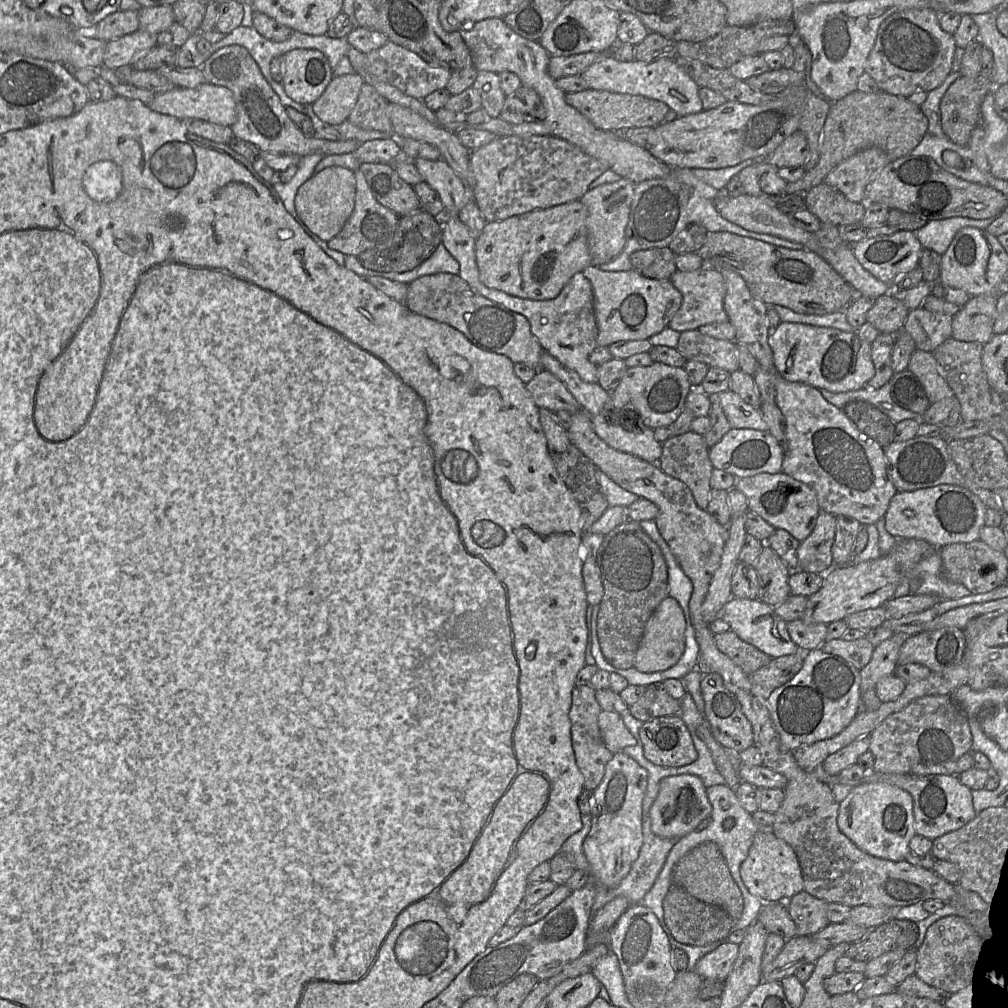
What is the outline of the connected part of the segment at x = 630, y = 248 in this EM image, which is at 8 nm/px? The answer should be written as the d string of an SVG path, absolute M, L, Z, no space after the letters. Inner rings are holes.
M672 168L667 177L636 184L625 229L625 245L617 257L598 267L603 271L629 271L632 269L630 255L633 252L668 247L679 232L692 223L703 226L707 232L730 232L788 249L804 249L800 243L770 234L752 232L726 220L715 207L714 200L719 194L719 190L698 179L688 168Z

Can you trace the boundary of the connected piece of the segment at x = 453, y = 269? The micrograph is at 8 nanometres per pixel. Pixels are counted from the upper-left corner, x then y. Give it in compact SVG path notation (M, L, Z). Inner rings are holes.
M442 243L426 261L413 270L403 273L395 273L377 272L368 269L369 272L378 275L377 277L389 278L389 280L407 285L421 276L436 273L459 274L459 270L460 266L458 261L448 252Z

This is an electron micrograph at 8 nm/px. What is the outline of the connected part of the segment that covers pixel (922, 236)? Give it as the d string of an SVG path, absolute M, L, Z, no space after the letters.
M951 217L943 220L929 221L915 232L923 249L930 249L942 255L949 247L955 234L964 227L986 230L994 218L975 220L967 217Z

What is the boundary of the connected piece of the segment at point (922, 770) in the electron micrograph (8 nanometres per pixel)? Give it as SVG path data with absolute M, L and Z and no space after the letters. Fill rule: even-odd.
M952 695L923 696L876 727L870 734L869 752L875 758L874 772L918 776L956 775L958 759L972 752L969 719Z

